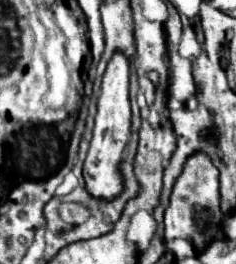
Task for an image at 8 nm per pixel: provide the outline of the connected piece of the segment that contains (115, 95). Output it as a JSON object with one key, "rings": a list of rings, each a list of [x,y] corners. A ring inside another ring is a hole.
{"rings":[[[115,52],[105,68],[101,94],[97,102],[97,116],[91,146],[87,158],[83,162],[83,178],[85,190],[99,200],[115,200],[123,192],[123,176],[121,176],[121,162],[123,150],[127,148],[131,138],[131,104],[129,104],[129,60],[125,54]]]}

